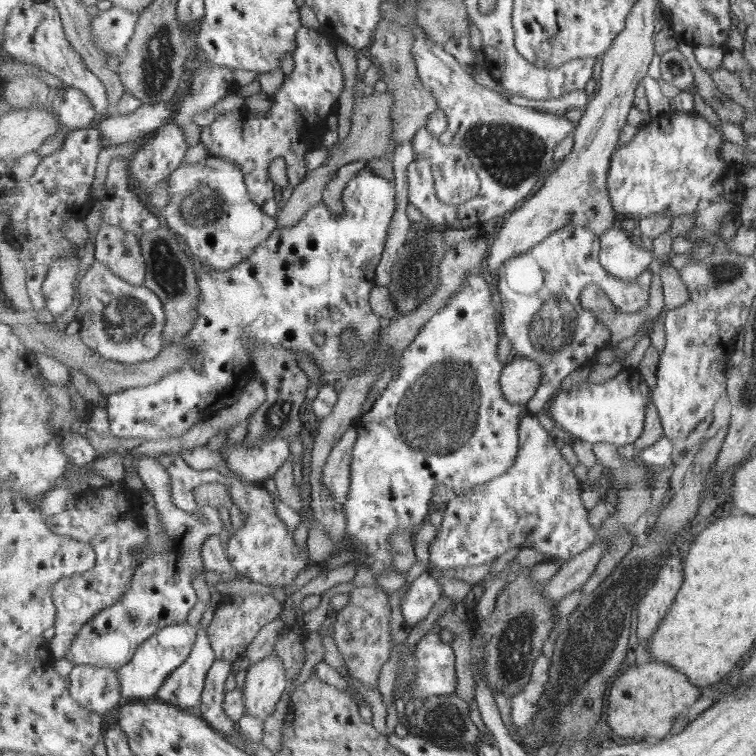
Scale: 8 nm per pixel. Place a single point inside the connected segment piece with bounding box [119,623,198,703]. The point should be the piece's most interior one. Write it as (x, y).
(143, 676)

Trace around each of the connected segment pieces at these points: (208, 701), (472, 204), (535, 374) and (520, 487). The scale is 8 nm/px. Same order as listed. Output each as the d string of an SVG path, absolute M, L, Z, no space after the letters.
M216 659L208 672L205 690L196 711L214 729L233 739L234 732L238 728L237 722L233 722L223 710L225 686L227 686L227 678L231 676L231 672L233 672L232 662Z
M398 2L381 4L381 18L395 22L401 28L405 26L415 34L412 52L416 58L420 80L432 91L439 108L445 111L449 121L448 129L439 137L439 142L467 152L475 162L482 180L482 189L475 199L459 207L451 206L437 196L432 162L423 155L416 155L416 159L408 168L411 188L409 203L418 208L423 218L433 224L449 224L451 219L459 218L462 226L465 226L469 222L487 222L497 216L505 218L537 194L554 173L557 167L554 159L557 146L574 132L578 123L575 125L567 118L542 112L539 108L511 104L499 92L477 84L475 78L472 78L468 70L465 71L465 66L461 65L453 54L449 54L443 45L435 43L425 35L425 29L418 21L409 23L409 19L405 19Z
M517 356L505 365L501 386L506 399L513 404L527 404L542 383L542 366L529 357Z
M529 414L522 418L520 424L520 453L518 454L516 465L509 469L503 477L489 481L489 483L481 484L480 486L475 487L472 492L469 491L467 493L461 493L459 496L453 494L449 496L449 503L442 512L444 518L441 522L441 527L433 542L431 542L431 547L429 547L429 552L431 554L430 562L431 564L435 564L437 568L444 568L447 570L475 567L485 564L485 562L491 562L492 558L497 558L505 554L505 552L509 552L511 548L512 550L517 550L517 552L526 548L537 550L537 552L543 554L543 561L549 563L561 561L562 564L565 564L573 558L580 557L581 554L587 552L587 550L593 546L593 542L597 540L596 536L598 534L598 529L591 526L591 522L589 522L589 512L585 510L585 506L583 506L583 502L581 502L581 491L583 491L583 489L579 484L579 480L575 478L573 466L563 458L561 450L557 448L557 444L555 444L554 437L549 434L549 431L545 430L545 428L541 426L541 422L537 420L535 415Z

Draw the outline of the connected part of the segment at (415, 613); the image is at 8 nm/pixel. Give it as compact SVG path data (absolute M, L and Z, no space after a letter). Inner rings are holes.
M420 579L413 582L402 604L403 618L407 620L407 624L414 626L425 620L439 598L441 589L430 580Z

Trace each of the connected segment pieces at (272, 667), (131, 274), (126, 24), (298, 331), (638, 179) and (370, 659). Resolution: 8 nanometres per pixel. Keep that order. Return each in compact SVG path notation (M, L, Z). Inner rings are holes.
M272 652L253 664L247 669L243 689L244 714L251 713L262 719L271 716L290 683L285 663L277 653Z
M103 222L95 239L96 260L133 286L144 286L148 265L136 234Z
M111 6L91 24L93 46L105 54L123 57L125 46L135 34L140 11L125 10L123 7Z
M365 167L346 184L341 201L344 213L337 215L329 212L327 204L321 199L299 224L275 229L247 261L240 262L232 269L218 271L203 263L196 264L203 297L200 298L196 324L184 341L202 359L195 365L183 365L176 373L165 375L155 384L131 386L108 395L108 417L114 436L145 438L150 442L183 436L198 422L233 406L241 398L245 387L257 376L252 358L256 352L251 354L248 347L251 344L253 349L254 340L292 352L308 352L320 370L336 370L350 361L350 354L343 343L345 332L353 332L364 344L372 344L376 340L384 320L381 316L368 315L368 310L373 290L376 289L377 268L383 260L389 226L397 208L395 184L392 180L374 175L371 169Z
M695 111L663 114L640 127L633 140L613 154L608 191L617 215L634 220L649 218L652 214L671 215L671 219L676 216L694 216L694 228L720 234L728 219L726 216L741 212L746 188L739 182L739 172L732 169L730 163L725 162L719 154L723 147L723 137L715 129Z
M351 587L349 603L336 612L334 638L351 674L364 685L376 685L383 664L391 658L391 598L377 587Z

